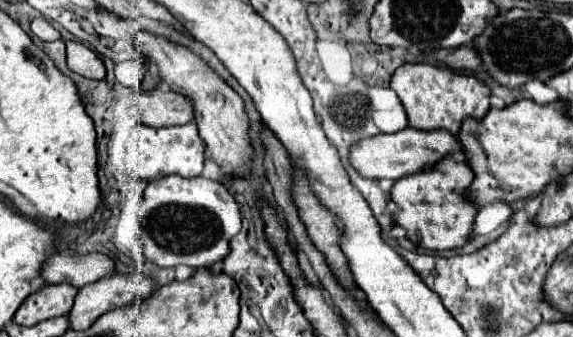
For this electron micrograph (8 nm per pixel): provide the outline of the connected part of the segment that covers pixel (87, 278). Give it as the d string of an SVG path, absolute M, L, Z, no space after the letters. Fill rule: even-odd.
M87 253L87 255L53 255L45 267L43 277L49 285L69 283L77 289L95 283L115 271L115 263L105 253Z

